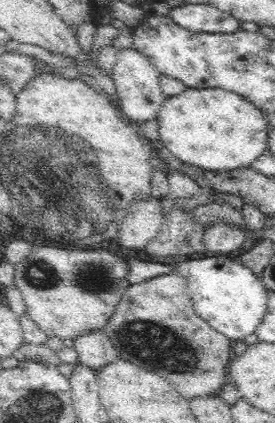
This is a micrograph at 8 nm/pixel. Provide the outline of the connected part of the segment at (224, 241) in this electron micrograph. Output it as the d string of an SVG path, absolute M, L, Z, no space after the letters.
M216 223L204 231L204 251L228 255L245 243L246 237L238 226Z

